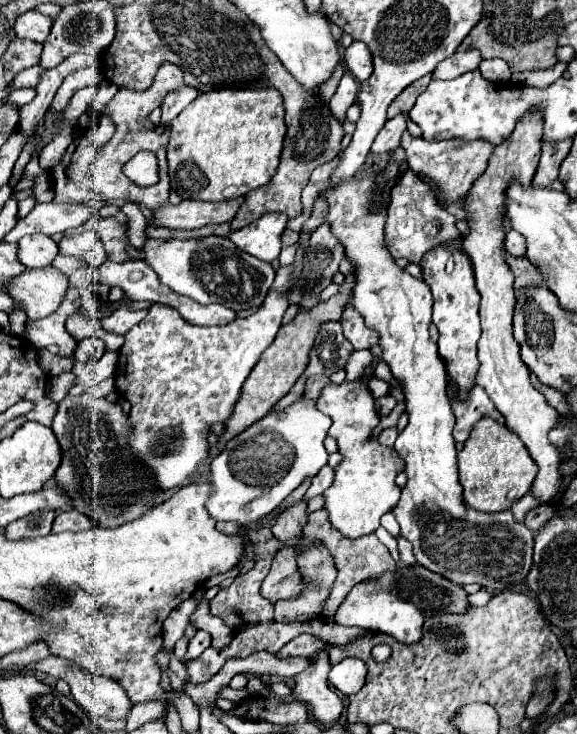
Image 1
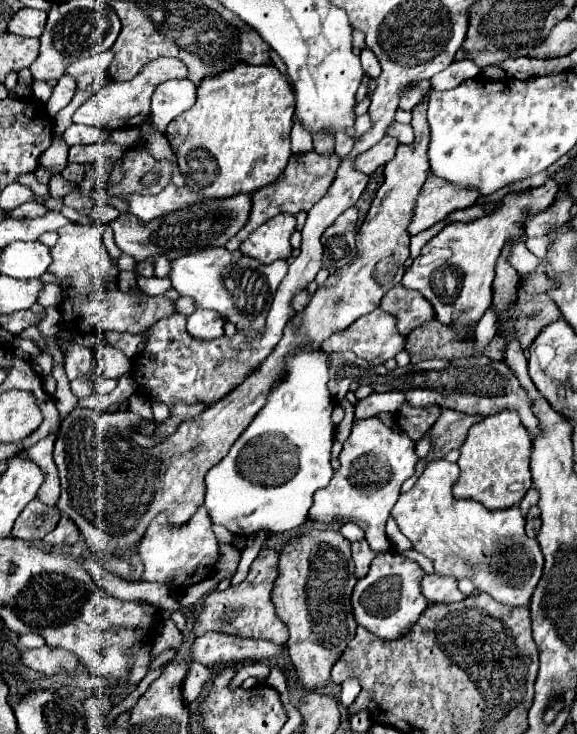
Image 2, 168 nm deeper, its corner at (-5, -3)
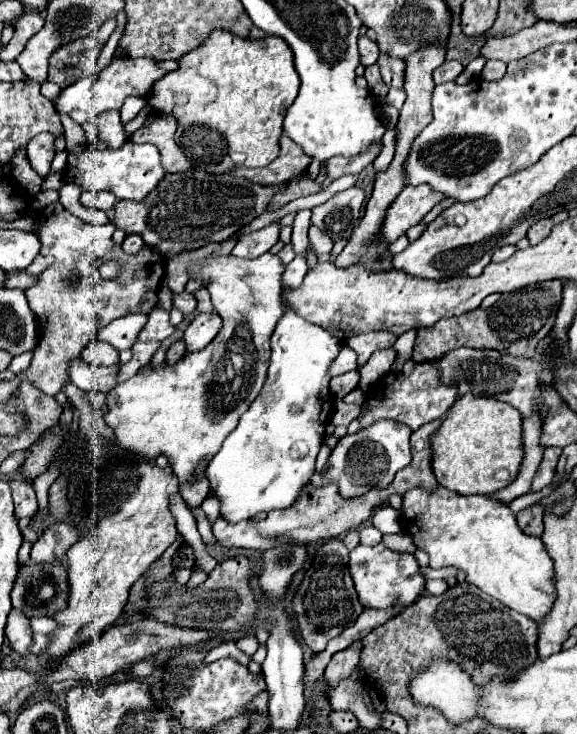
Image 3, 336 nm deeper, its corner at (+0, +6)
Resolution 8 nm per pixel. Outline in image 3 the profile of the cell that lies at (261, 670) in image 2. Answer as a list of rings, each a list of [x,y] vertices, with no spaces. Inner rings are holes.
[[[248,635],[245,638],[241,638],[236,642],[236,646],[239,650],[245,654],[252,656],[257,651],[258,640],[254,635]]]

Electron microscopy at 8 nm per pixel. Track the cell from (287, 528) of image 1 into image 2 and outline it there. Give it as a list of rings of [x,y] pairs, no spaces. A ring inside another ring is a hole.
[[[307,530],[297,540],[291,540],[279,558],[279,578],[273,590],[277,616],[289,628],[289,656],[297,666],[297,676],[303,686],[319,688],[339,660],[349,640],[353,640],[357,622],[353,620],[351,592],[357,582],[351,542],[341,544],[341,534],[333,530]]]

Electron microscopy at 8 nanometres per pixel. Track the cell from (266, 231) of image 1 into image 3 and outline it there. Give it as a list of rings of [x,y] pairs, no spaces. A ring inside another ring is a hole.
[[[274,221],[268,227],[262,227],[258,231],[252,231],[248,235],[242,235],[236,243],[236,247],[232,249],[232,253],[236,257],[246,257],[246,259],[256,259],[262,253],[270,251],[270,247],[278,241],[278,233],[280,233],[280,223]]]

